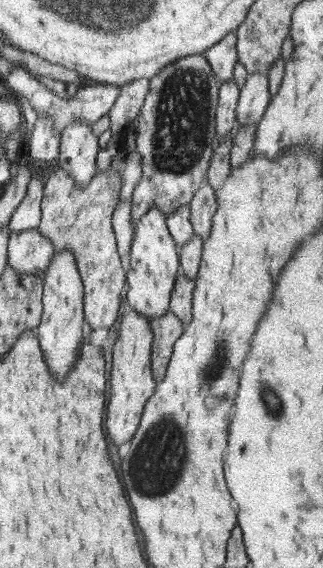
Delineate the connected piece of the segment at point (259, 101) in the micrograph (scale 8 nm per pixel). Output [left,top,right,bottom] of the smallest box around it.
[237,72,273,120]

